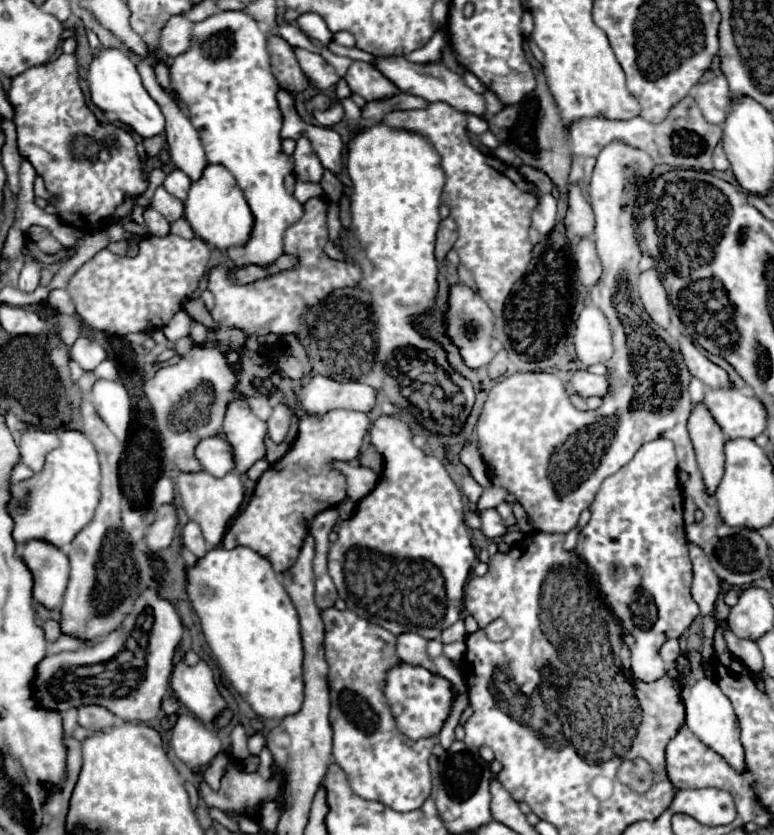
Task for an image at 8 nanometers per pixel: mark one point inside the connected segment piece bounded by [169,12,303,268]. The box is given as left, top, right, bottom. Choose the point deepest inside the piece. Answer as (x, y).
(225, 80)

